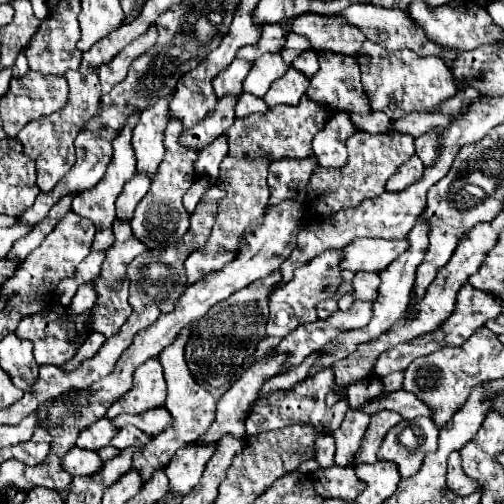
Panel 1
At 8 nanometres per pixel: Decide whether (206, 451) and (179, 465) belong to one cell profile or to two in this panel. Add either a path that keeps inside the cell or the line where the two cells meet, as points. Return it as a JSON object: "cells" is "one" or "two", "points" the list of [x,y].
{"cells":"one","points":[[194,463],[182,458]]}

